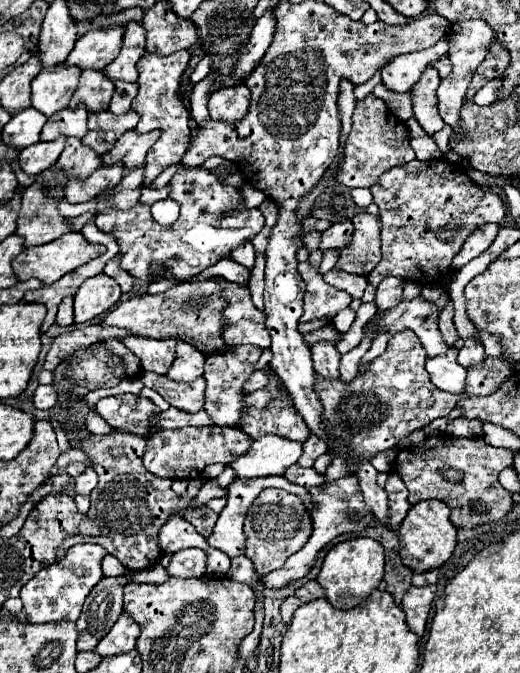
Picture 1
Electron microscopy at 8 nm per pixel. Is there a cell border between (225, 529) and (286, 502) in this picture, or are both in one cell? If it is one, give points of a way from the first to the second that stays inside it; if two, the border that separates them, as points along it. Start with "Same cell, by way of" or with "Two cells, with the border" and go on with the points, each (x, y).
Two cells, with the border (244, 554), (246, 548), (244, 523), (248, 509), (252, 506), (254, 499), (267, 488), (283, 489), (300, 497)

